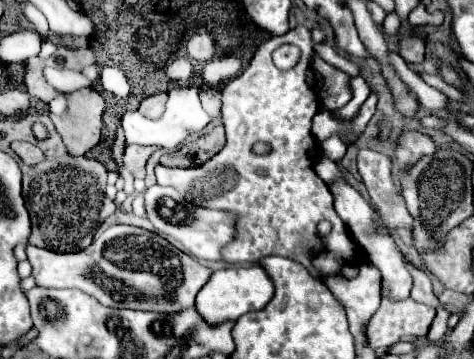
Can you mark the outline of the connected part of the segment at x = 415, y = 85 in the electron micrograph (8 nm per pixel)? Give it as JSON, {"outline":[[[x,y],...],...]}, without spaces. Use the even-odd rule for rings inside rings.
{"outline":[[[389,54],[389,64],[395,68],[397,76],[417,94],[419,102],[425,106],[425,108],[431,108],[431,110],[439,110],[439,108],[449,108],[447,104],[447,96],[439,90],[435,90],[433,86],[425,84],[415,72],[411,72],[405,64],[405,60],[401,60],[397,54]]]}

